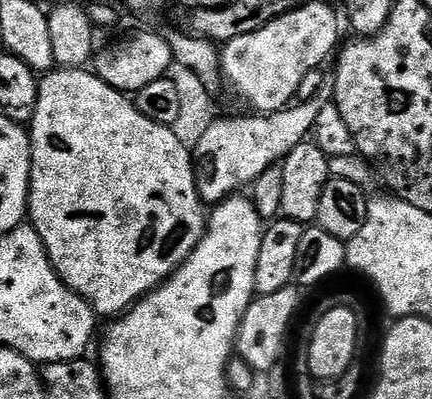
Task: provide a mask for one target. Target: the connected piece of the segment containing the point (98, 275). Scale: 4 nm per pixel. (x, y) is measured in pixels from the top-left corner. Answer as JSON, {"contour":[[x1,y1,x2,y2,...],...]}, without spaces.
{"contour":[[58,67,45,74,45,76,39,80,36,111,34,112,33,119,28,123,28,132,30,134,30,203,28,206,28,221,29,224,33,225,34,230,40,235,40,239,46,248,46,254,50,257,50,262,54,264,54,270,58,273,58,278,60,278,74,293,80,294,80,296,82,296,83,299,94,308,94,312,99,318,110,317,109,319,114,319,127,312,131,305,141,301,146,294,154,292,158,286,165,284,165,282,170,279,171,275,173,275,176,270,186,262,188,255,192,255,192,251,198,246,198,244,200,244,202,237,206,234,208,228,208,217,205,212,202,214,204,202,202,198,198,196,198,182,194,179,194,162,192,160,191,150,188,148,188,145,186,149,185,143,177,137,179,134,175,132,173,128,164,125,157,125,156,123,152,123,152,119,140,115,138,113,138,108,134,105,133,100,131,100,127,94,116,91,112,87,108,87,108,83,101,81,97,73,91,71,89,68,86,69,61,69,61,67]]}

